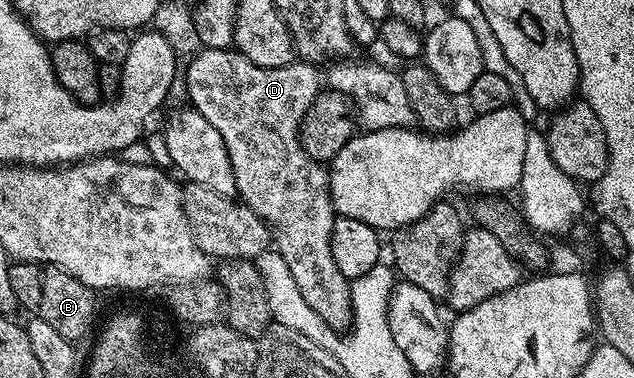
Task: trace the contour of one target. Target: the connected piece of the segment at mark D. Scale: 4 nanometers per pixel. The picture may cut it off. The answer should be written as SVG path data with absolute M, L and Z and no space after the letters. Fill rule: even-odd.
M205 48L200 52L202 54L195 55L190 60L189 67L186 70L184 67L183 70L185 90L189 93L190 100L193 101L190 102L192 109L201 113L214 128L219 128L219 136L223 136L223 144L227 148L227 156L231 156L231 168L235 174L235 184L237 185L237 194L239 195L240 201L244 205L250 206L271 228L271 238L275 243L275 249L278 254L283 256L283 260L287 260L287 268L291 268L291 276L295 280L295 284L299 284L299 292L303 292L303 300L307 300L307 305L324 320L325 325L329 327L330 331L344 331L353 321L353 301L349 295L350 279L345 278L343 272L339 272L339 268L335 265L335 256L331 256L331 228L333 227L335 211L333 209L333 201L329 195L329 172L322 163L307 157L304 148L301 147L299 137L301 121L305 119L305 113L311 108L311 104L317 99L318 93L323 86L322 79L321 82L317 79L318 67L312 62L294 60L279 68L263 68L259 64L251 64L233 48L228 50L211 50Z

